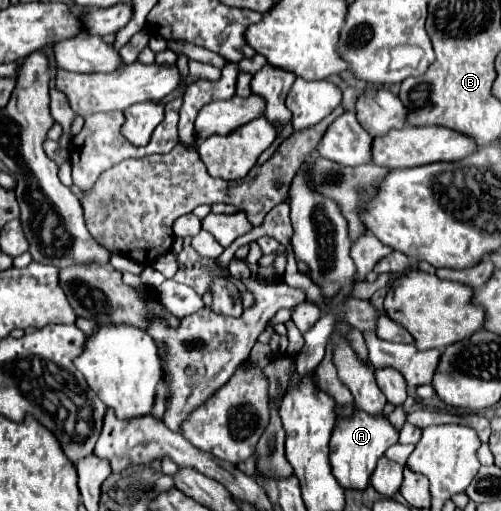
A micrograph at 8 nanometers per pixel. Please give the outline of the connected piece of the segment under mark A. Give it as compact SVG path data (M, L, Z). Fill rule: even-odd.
M353 410L349 418L337 416L335 428L331 434L331 466L333 476L343 488L365 490L369 478L377 466L377 460L385 454L389 446L393 446L399 438L397 428L387 420L385 414L365 414L363 410Z

